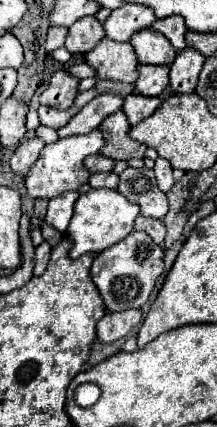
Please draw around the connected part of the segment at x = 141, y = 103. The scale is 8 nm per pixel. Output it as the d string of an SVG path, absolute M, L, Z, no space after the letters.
M132 92L132 94L128 94L128 98L124 98L122 112L128 116L128 122L134 126L140 120L152 116L160 104L162 104L162 98L148 98L148 96L140 96L140 94Z

